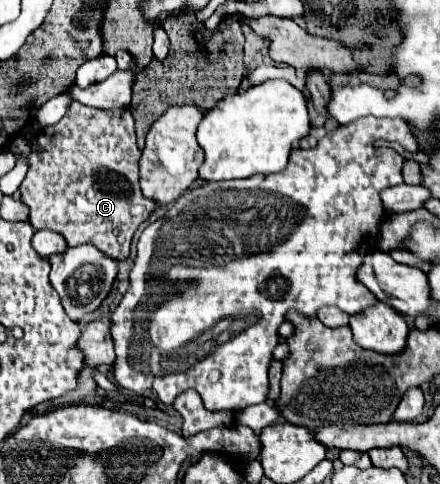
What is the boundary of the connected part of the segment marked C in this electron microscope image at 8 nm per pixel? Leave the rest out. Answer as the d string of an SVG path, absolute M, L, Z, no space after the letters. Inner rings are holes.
M71 102L67 114L53 126L45 128L43 134L35 134L31 140L31 156L29 156L29 170L19 186L23 204L29 206L29 222L35 230L49 228L61 234L69 246L79 244L95 244L103 254L123 262L129 258L129 244L131 238L141 222L145 222L155 208L151 200L145 200L139 188L139 154L133 128L133 116L127 108L119 110L99 110L89 108L79 102ZM79 198L85 198L85 204L79 206ZM141 206L143 212L133 214L131 208Z

